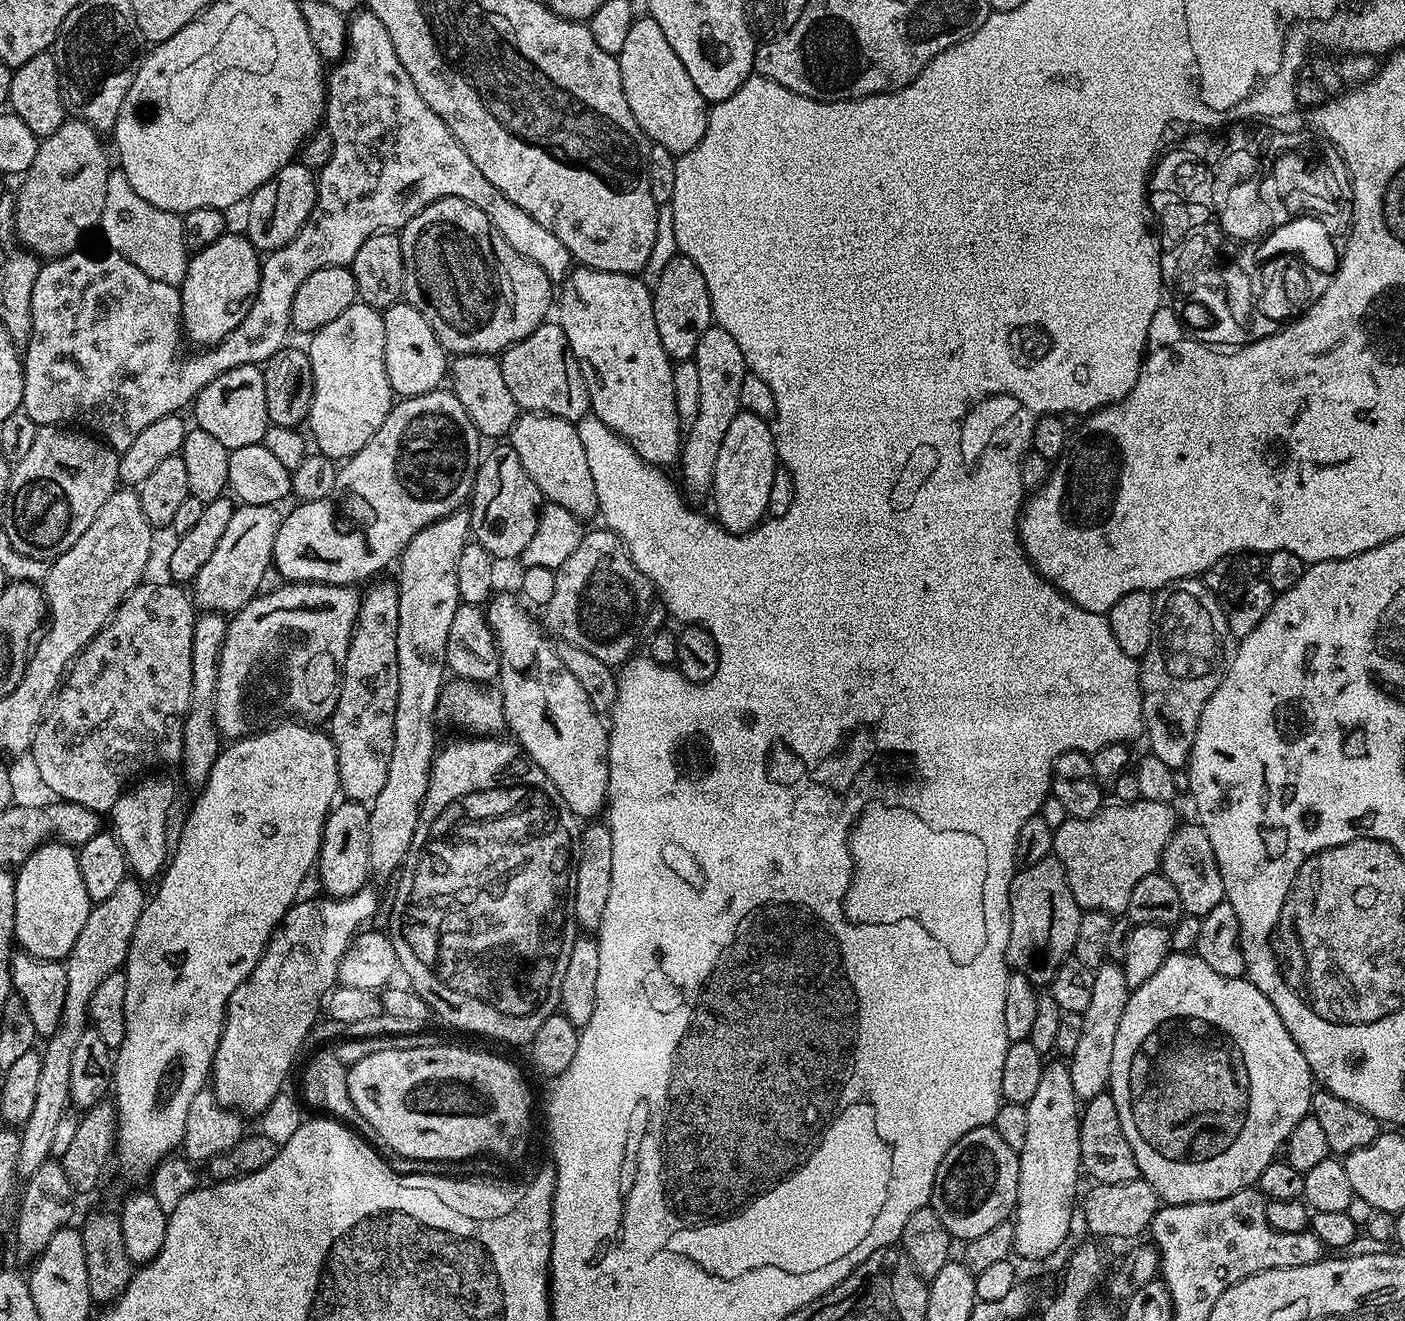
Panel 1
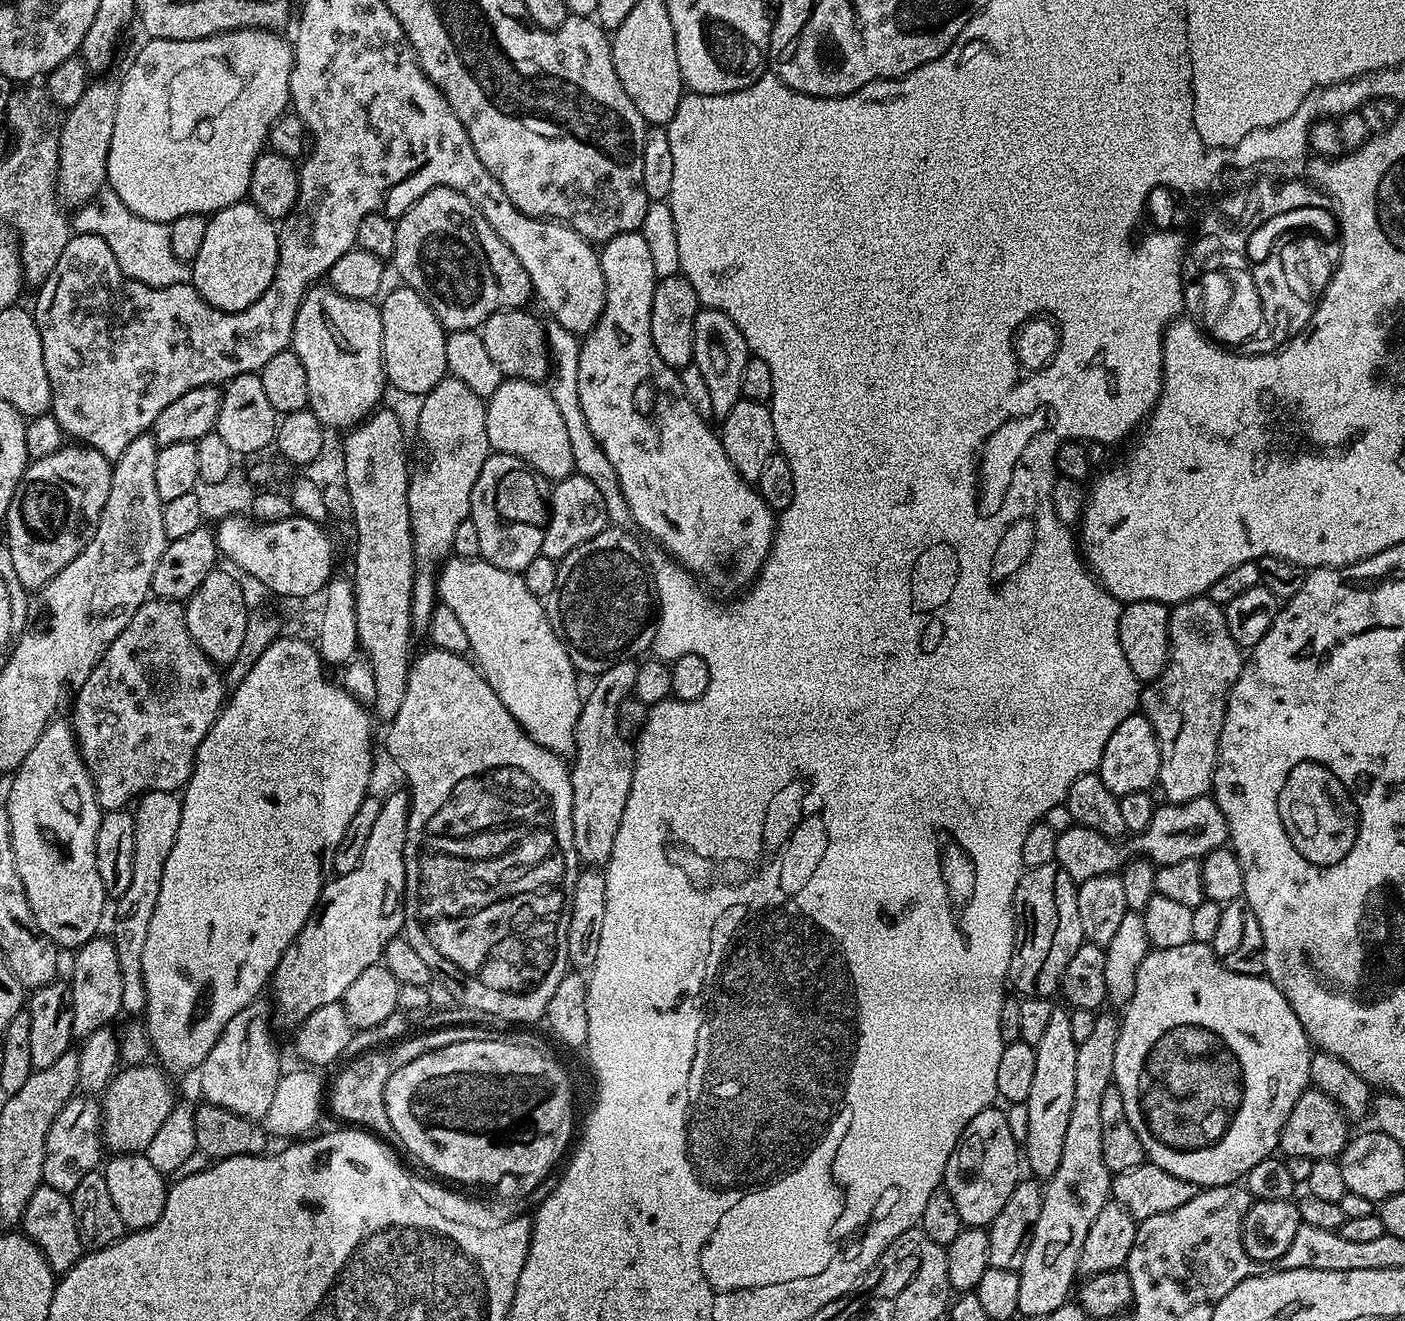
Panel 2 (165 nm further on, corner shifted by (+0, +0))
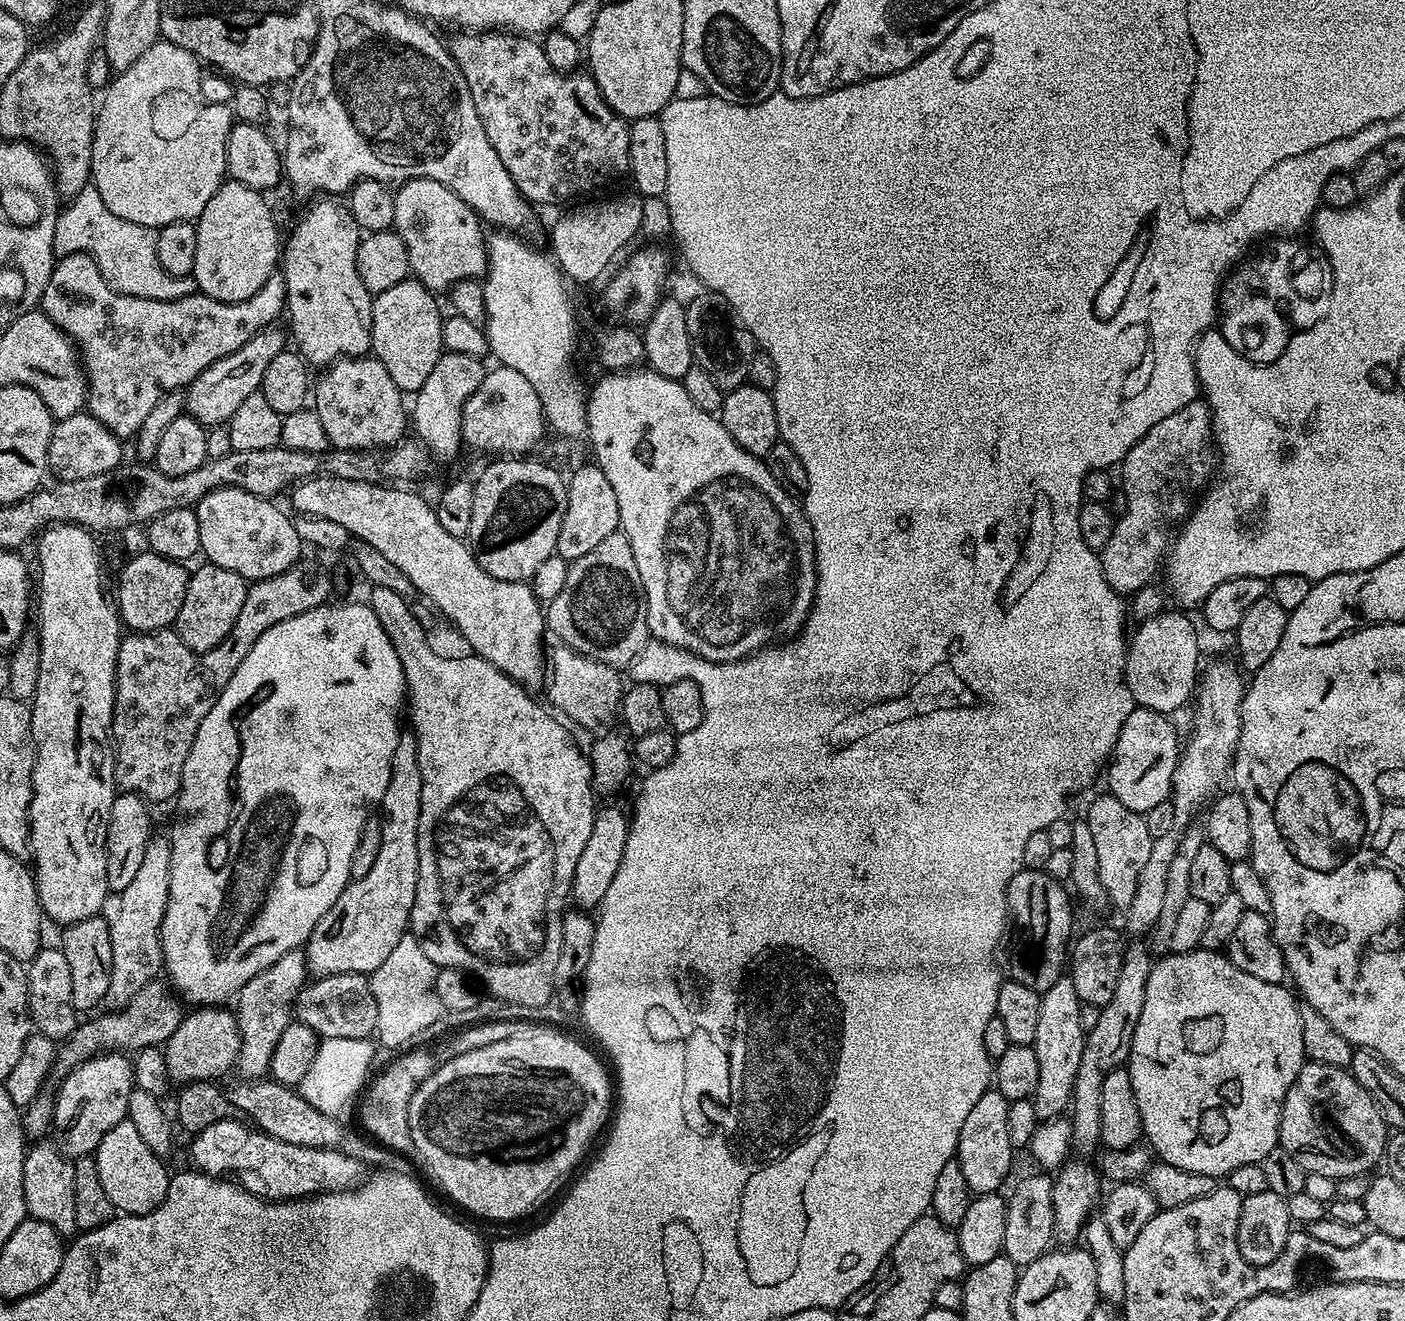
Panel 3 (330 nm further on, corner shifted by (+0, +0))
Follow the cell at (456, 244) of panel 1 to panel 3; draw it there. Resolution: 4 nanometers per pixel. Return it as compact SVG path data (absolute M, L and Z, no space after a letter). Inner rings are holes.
M430 178L407 180L395 189L394 230L406 242L411 275L433 294L447 293L463 280L480 280L488 270L485 225L454 190Z

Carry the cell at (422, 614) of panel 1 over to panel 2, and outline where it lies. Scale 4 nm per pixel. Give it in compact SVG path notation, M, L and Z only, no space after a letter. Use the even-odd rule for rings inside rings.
M445 375L419 404L420 417L416 420L416 428L420 431L420 444L428 455L428 461L417 472L415 469L411 473L408 505L417 562L412 587L412 627L424 630L429 627L438 603L438 565L452 552L454 530L458 530L458 526L469 519L474 482L478 482L478 474L482 474L482 466L488 461L490 449L486 434L488 409L485 397L474 394L466 382L458 382L458 378Z

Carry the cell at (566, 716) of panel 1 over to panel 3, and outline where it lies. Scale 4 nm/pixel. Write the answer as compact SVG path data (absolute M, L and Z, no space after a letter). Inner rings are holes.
M313 476L310 480L301 480L299 484L295 485L291 489L290 497L292 496L292 504L297 509L295 510L302 516L317 516L318 518L330 518L330 522L338 522L338 526L342 526L353 537L359 540L365 540L374 546L374 549L392 562L394 566L398 566L399 570L410 578L410 582L417 588L419 595L427 603L431 605L433 609L439 615L444 615L446 619L453 620L456 623L456 628L462 635L468 639L468 644L475 655L481 656L486 662L490 662L498 670L502 670L511 680L516 680L519 684L523 684L525 688L529 690L536 690L536 687L543 685L546 680L546 647L544 648L544 632L546 636L546 612L542 607L541 601L537 600L533 594L531 587L527 583L518 580L499 580L494 578L490 574L486 574L486 570L482 570L482 566L478 566L476 556L471 550L471 547L461 537L452 536L442 526L442 522L438 522L436 517L435 507L431 503L427 504L422 497L416 492L407 492L407 487L404 486L385 486L382 484L367 484L366 482L358 482L357 480L347 480L346 478L338 478L337 476Z

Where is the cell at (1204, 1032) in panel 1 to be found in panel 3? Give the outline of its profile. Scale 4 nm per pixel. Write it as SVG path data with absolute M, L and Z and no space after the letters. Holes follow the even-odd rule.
M1199 947L1195 952L1172 952L1153 963L1150 978L1146 982L1146 1002L1142 1002L1142 1018L1138 1018L1138 1026L1132 1032L1132 1049L1126 1067L1134 1086L1134 1098L1138 1102L1143 1135L1149 1140L1147 1143L1151 1151L1161 1161L1181 1167L1182 1170L1193 1171L1194 1174L1224 1178L1229 1172L1238 1170L1238 1166L1261 1164L1266 1154L1277 1148L1280 1143L1280 1115L1284 1099L1294 1078L1298 1078L1298 1070L1302 1070L1306 1063L1302 1046L1300 1004L1297 997L1286 989L1284 984L1262 982L1262 978L1253 978L1251 974L1246 974L1246 970L1238 970L1238 966L1231 964L1223 951L1210 952L1207 948Z

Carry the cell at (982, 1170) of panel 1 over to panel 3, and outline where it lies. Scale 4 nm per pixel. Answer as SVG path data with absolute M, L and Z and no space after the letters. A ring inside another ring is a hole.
M989 1090L978 1098L974 1110L970 1110L966 1122L962 1122L962 1134L958 1138L955 1159L962 1166L962 1174L966 1177L966 1186L977 1196L985 1196L988 1192L1000 1192L1004 1179L1012 1168L1012 1152L1014 1146L1010 1142L1010 1130L1006 1127L1006 1110L1010 1101L995 1090Z

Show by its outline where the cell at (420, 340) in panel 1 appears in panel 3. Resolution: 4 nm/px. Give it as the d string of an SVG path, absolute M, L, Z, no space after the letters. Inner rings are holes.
M409 278L398 282L398 286L390 286L390 290L375 293L372 301L372 346L371 351L375 359L386 366L390 378L394 378L394 386L398 386L401 393L415 394L422 382L430 378L430 370L438 362L444 348L444 339L442 338L442 326L444 320L440 316L440 308L436 305L437 297L429 292L419 280Z

